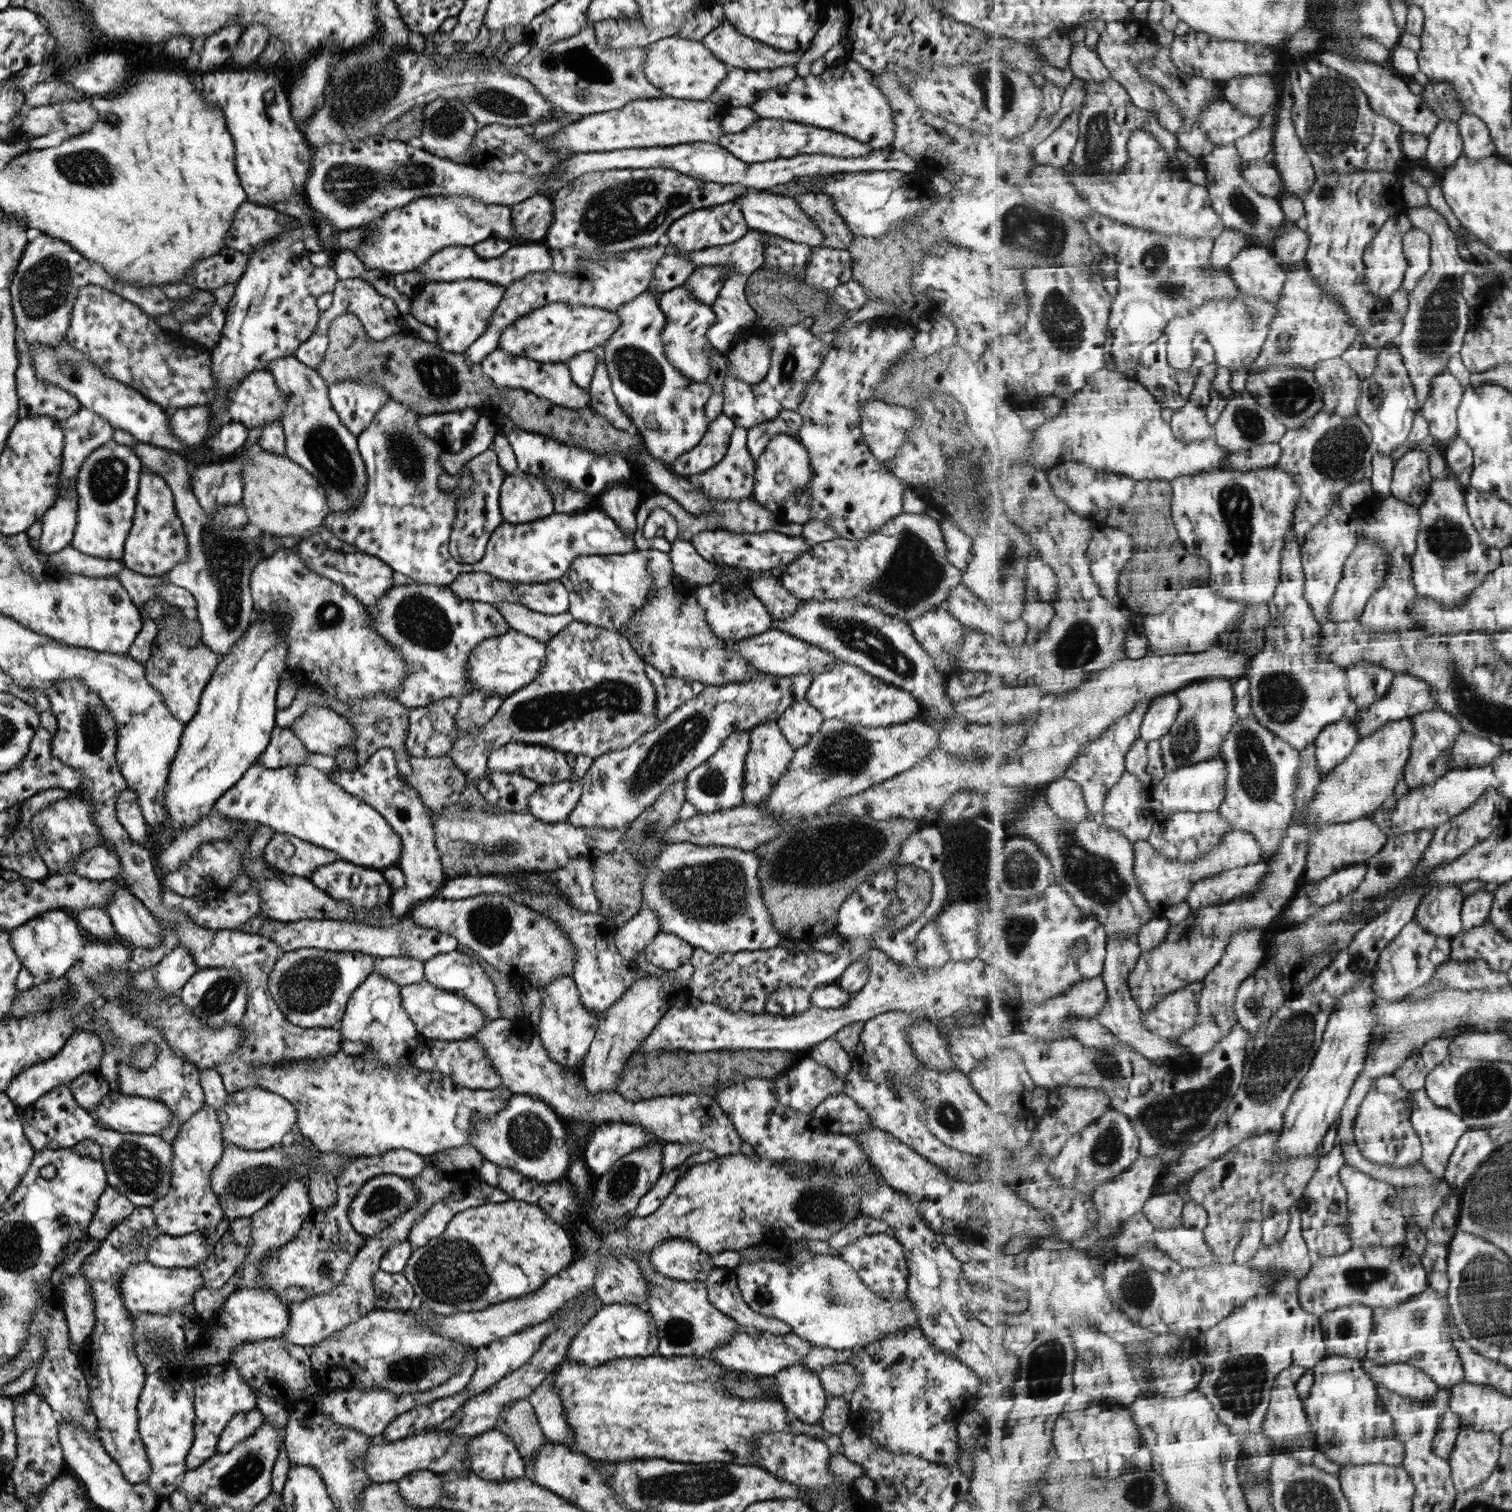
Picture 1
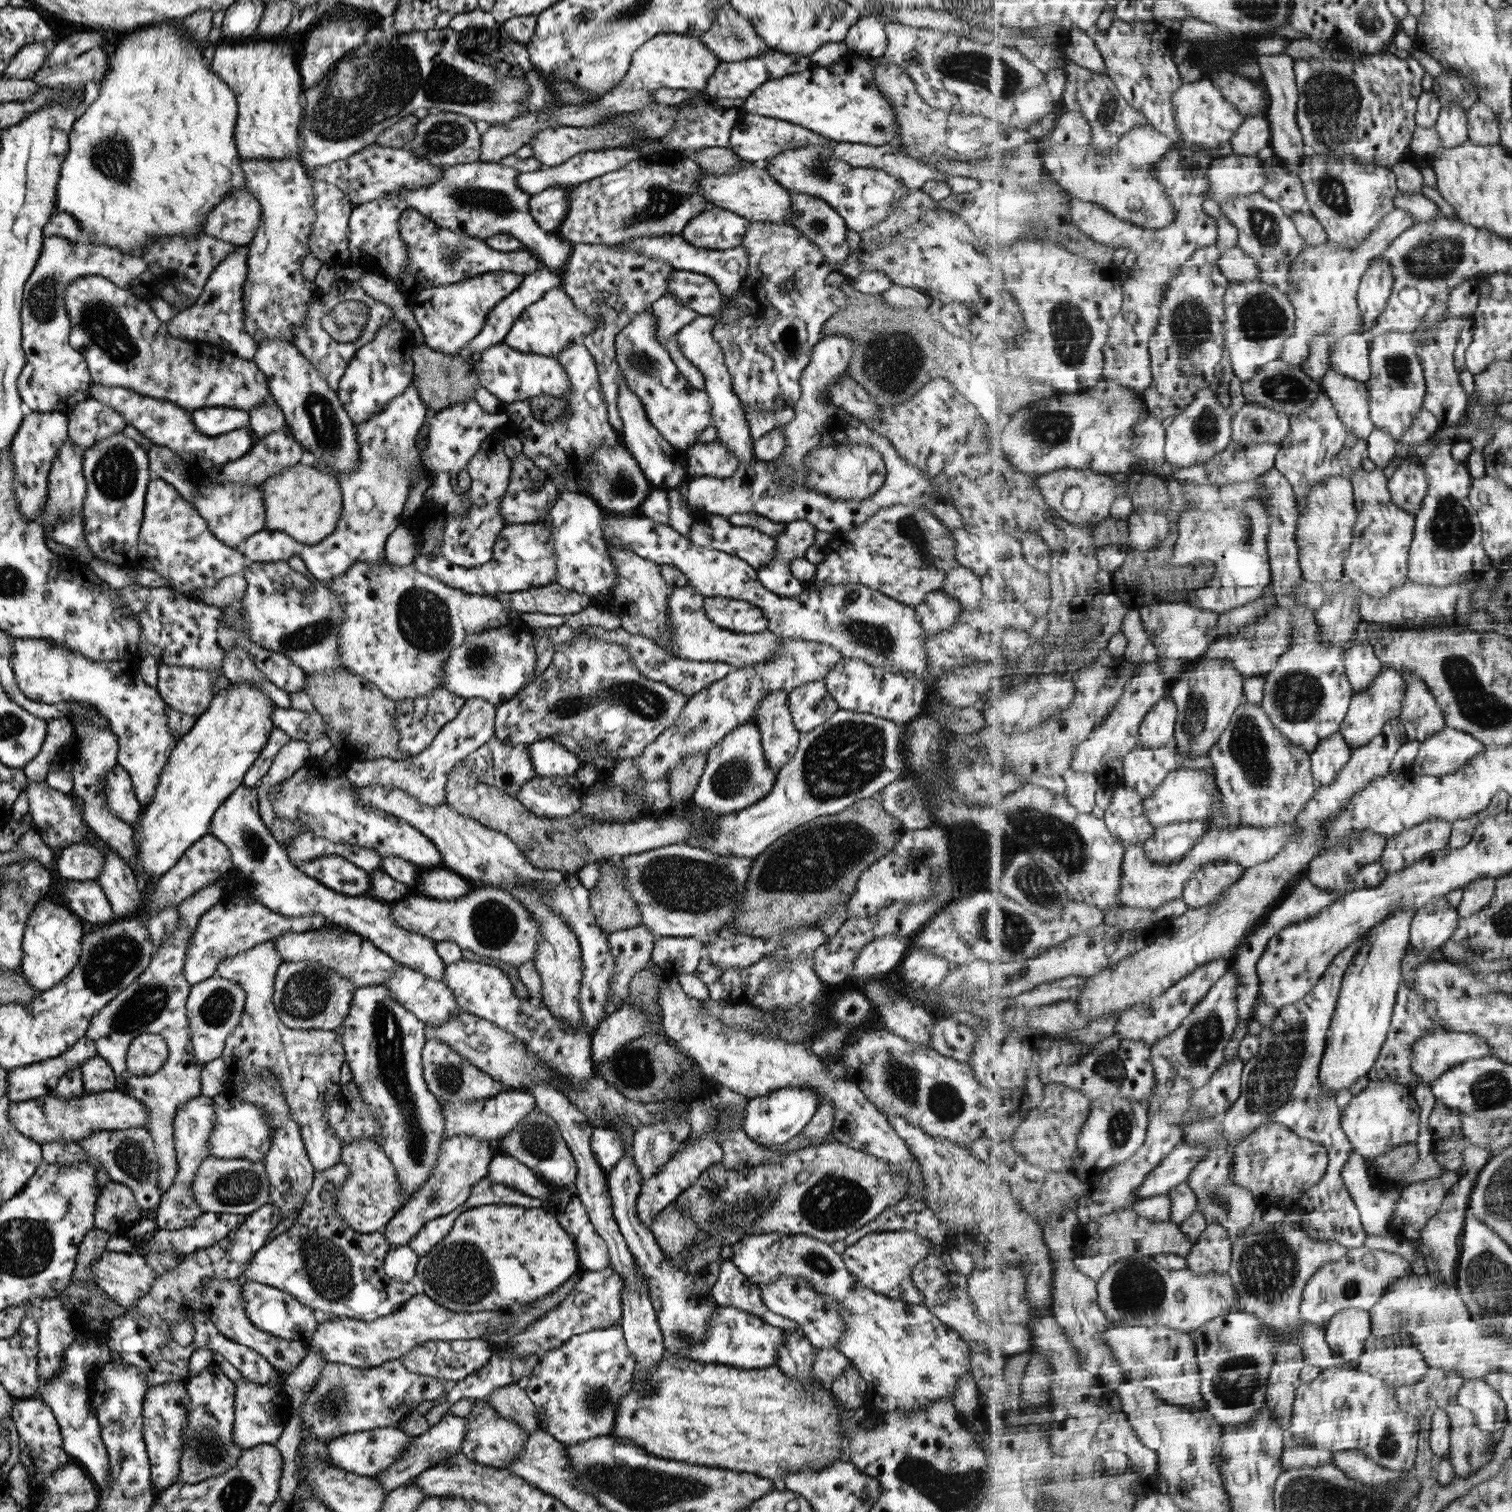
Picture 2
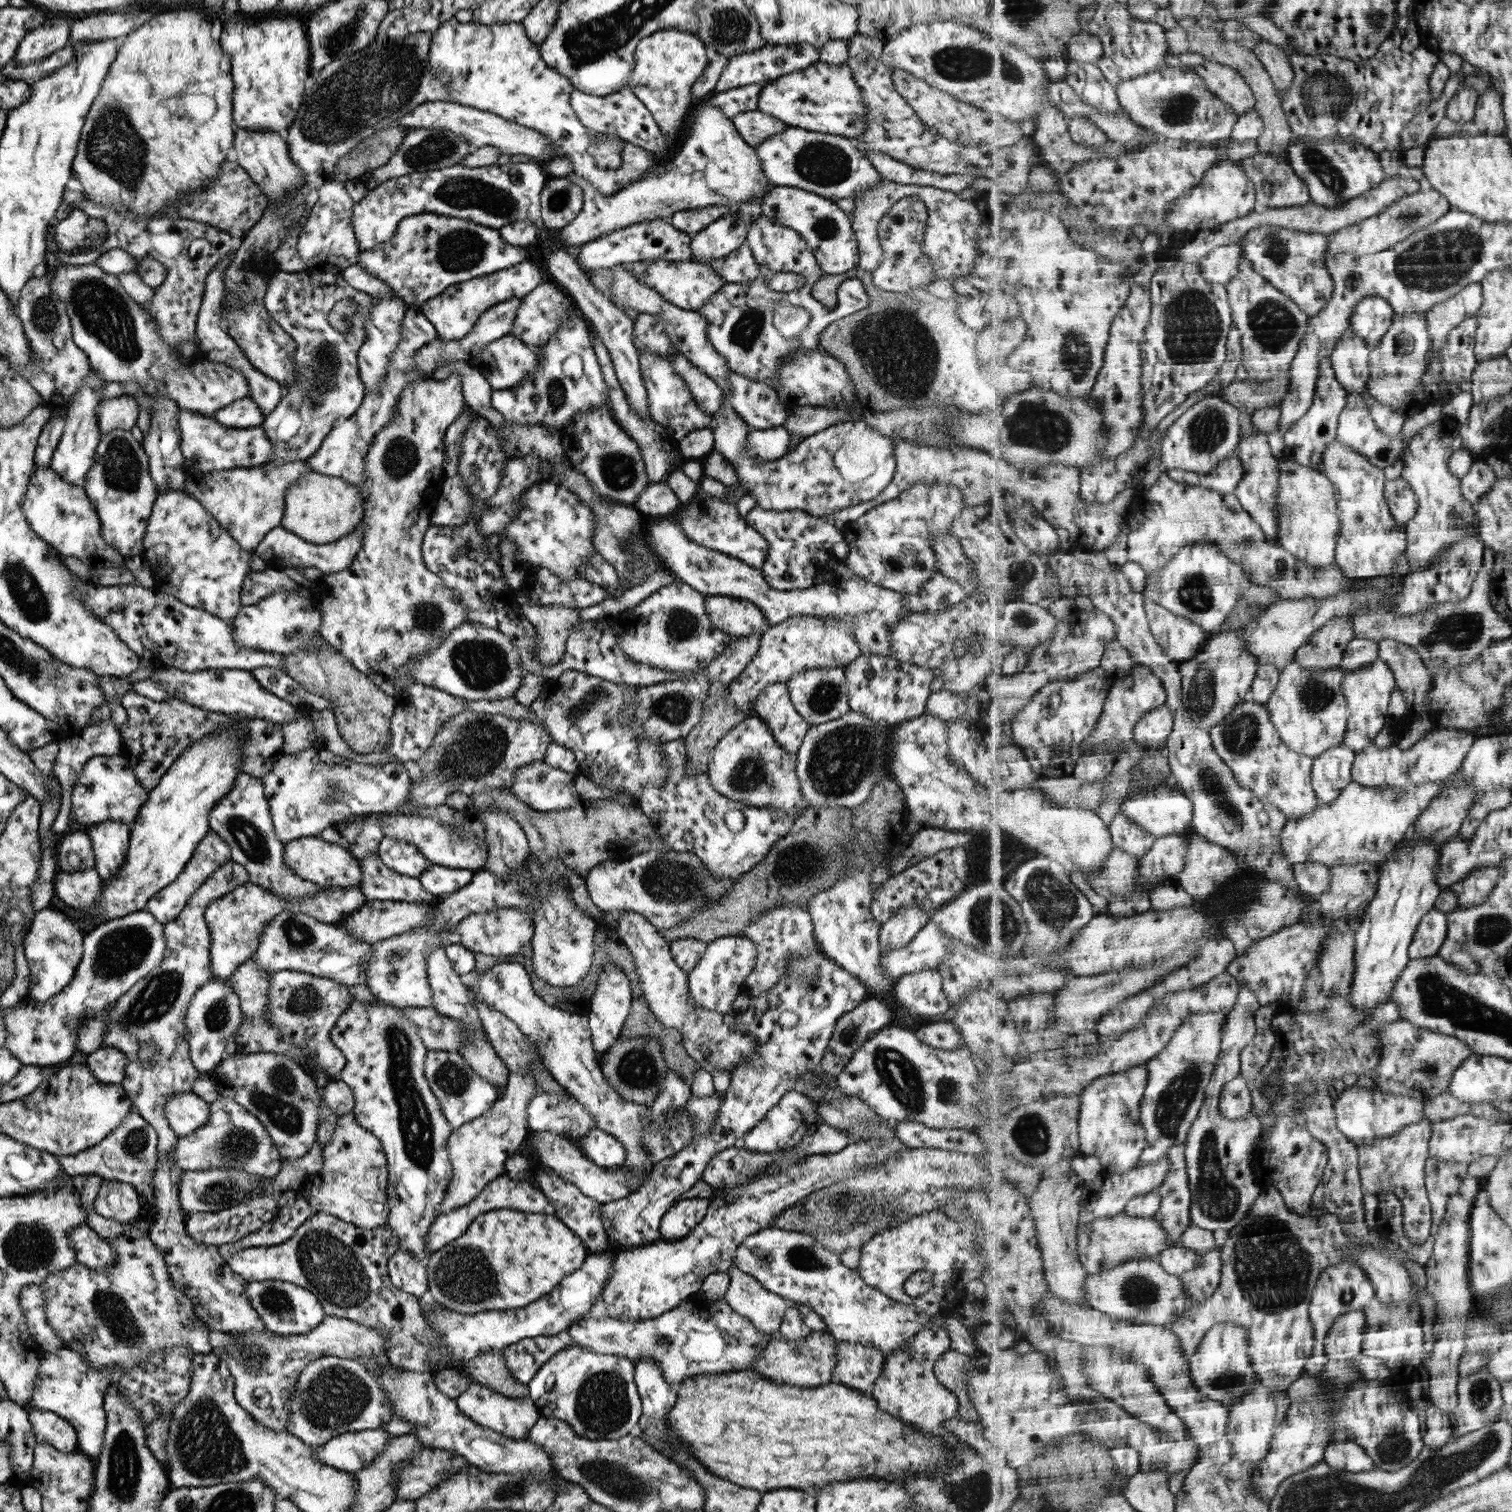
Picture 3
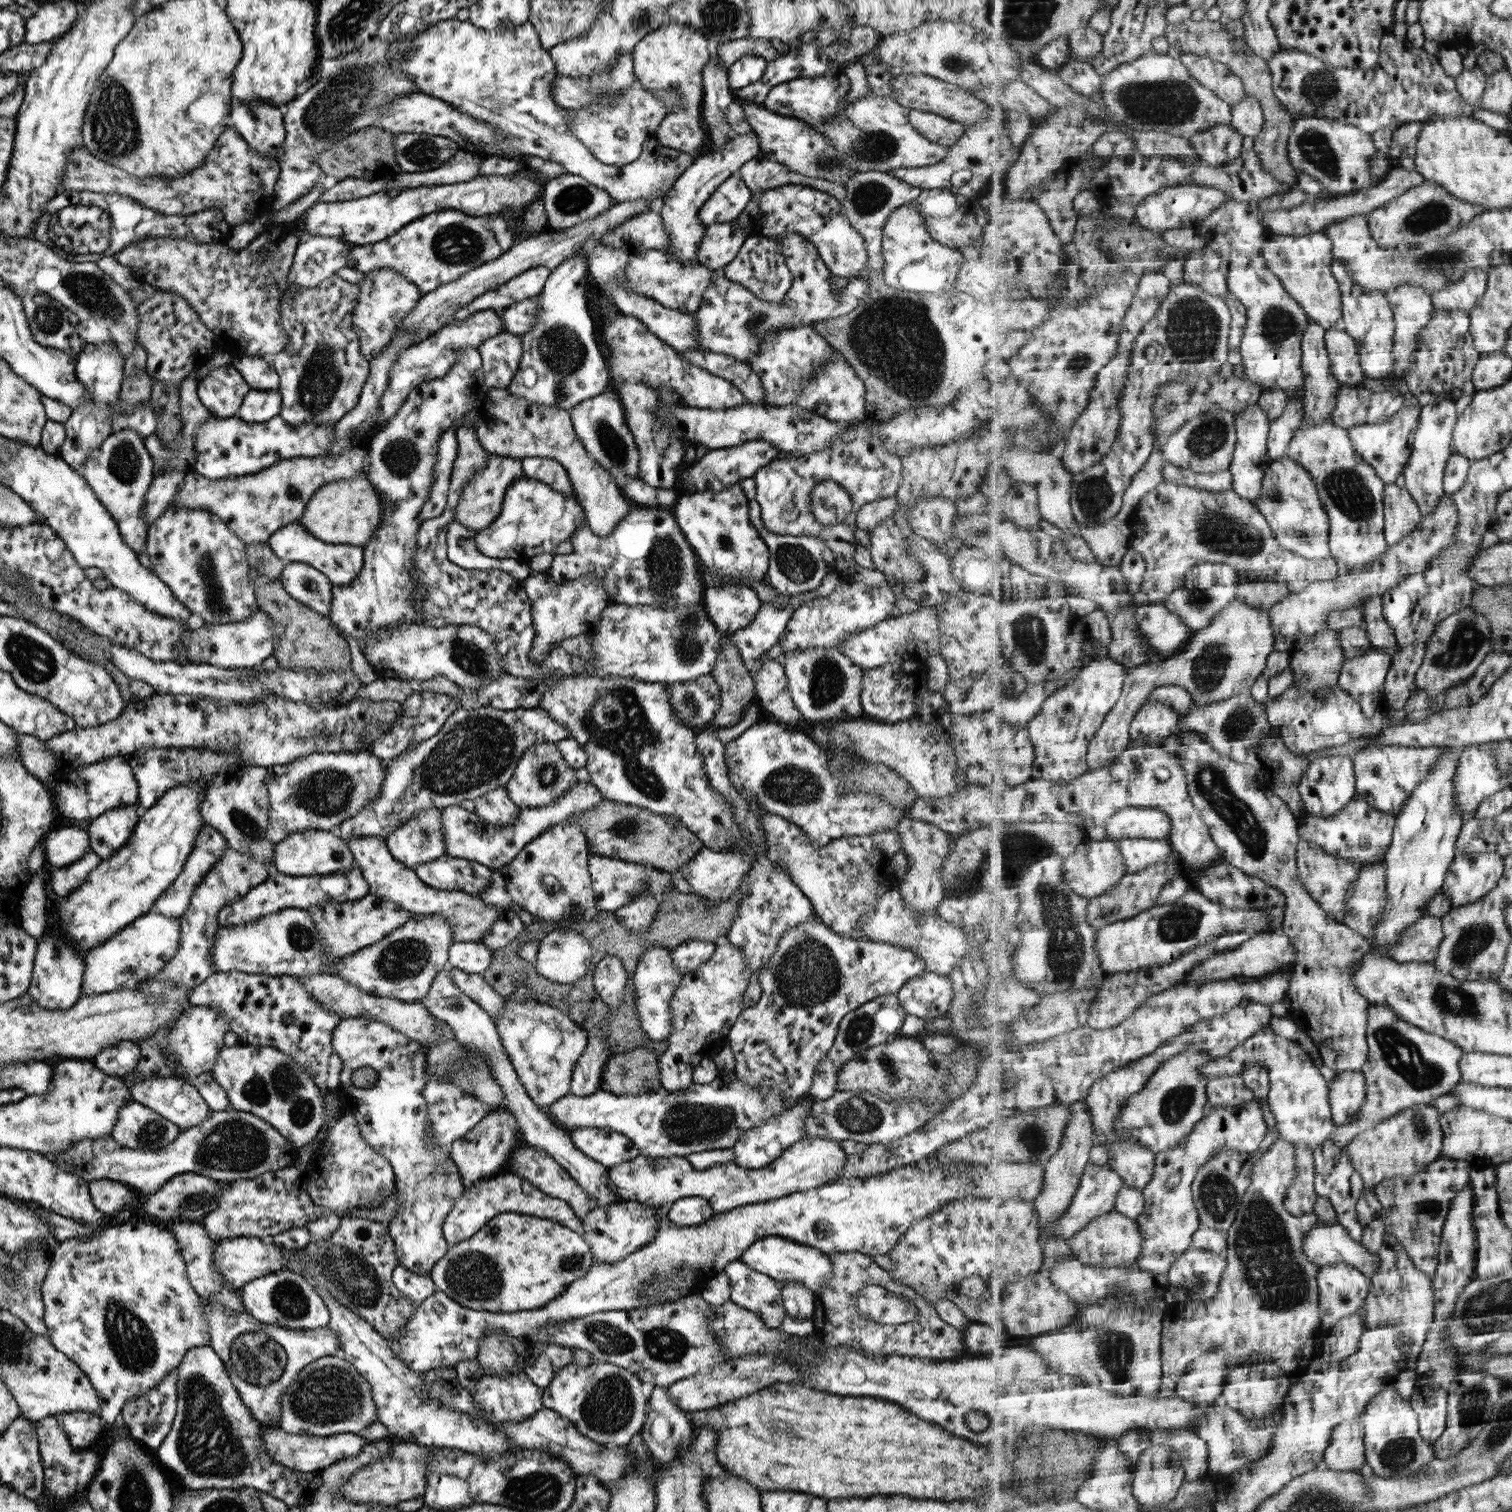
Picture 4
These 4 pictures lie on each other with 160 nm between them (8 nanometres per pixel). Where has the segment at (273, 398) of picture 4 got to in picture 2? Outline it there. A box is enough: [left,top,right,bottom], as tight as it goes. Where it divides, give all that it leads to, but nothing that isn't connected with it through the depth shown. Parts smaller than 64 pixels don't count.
[189,407,249,436]

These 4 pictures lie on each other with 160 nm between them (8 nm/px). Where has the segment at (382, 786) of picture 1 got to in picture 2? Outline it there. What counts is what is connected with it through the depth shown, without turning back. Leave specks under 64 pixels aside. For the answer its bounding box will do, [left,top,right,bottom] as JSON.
[344,698,496,807]

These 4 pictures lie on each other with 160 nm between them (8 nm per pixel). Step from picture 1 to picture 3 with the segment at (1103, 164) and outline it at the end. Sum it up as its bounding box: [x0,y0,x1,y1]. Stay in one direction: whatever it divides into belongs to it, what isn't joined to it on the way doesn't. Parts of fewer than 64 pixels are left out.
[1065,61,1124,112]

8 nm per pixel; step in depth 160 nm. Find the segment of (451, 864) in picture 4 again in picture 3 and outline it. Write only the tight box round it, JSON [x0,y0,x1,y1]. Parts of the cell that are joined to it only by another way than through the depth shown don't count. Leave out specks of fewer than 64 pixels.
[417,865,475,898]

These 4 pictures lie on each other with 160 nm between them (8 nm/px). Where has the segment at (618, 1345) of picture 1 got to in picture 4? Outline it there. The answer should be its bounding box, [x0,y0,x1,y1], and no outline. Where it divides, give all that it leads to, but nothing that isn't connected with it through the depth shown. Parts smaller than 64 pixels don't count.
[542,1362,646,1446]

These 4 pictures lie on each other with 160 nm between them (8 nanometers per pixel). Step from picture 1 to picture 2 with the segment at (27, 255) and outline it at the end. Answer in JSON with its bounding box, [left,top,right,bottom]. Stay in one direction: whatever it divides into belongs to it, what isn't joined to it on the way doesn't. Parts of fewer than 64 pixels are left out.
[16,236,158,415]

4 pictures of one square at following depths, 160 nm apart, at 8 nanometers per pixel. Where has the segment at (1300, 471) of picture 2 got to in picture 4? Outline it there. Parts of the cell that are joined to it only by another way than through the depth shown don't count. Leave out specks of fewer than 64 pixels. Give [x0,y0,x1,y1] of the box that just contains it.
[1303,317,1341,424]

